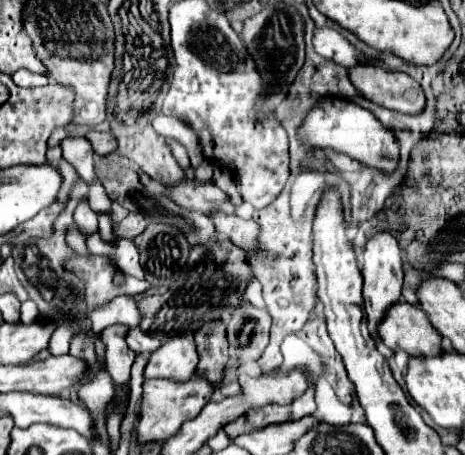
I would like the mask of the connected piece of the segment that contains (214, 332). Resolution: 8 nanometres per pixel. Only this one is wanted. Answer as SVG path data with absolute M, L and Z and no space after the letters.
M224 321L204 323L194 333L194 341L198 345L198 373L208 375L216 387L224 377L224 365L228 363L228 339Z

